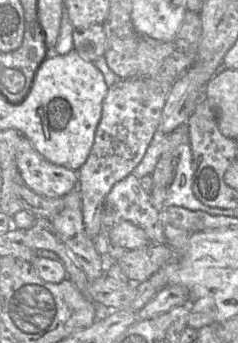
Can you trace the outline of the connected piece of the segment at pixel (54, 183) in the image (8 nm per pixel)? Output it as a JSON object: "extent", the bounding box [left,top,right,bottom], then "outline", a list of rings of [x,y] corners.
{"extent":[16,133,78,198],"outline":[[[22,133],[20,135],[20,143],[17,146],[16,164],[22,180],[27,187],[47,198],[64,198],[78,187],[78,175],[76,171],[51,163],[37,152],[26,136]]]}

